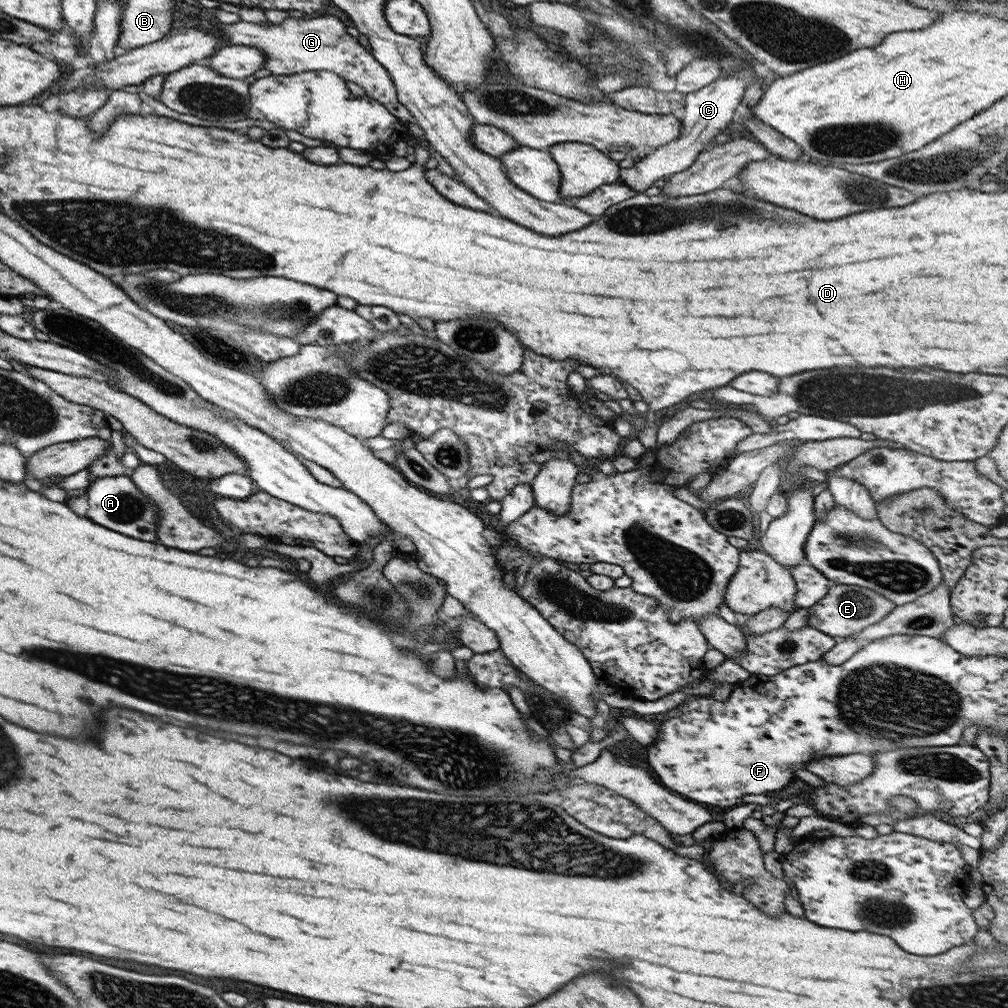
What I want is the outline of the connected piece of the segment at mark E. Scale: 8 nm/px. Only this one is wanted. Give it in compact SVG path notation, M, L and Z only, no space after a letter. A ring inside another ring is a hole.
M833 583L819 603L807 608L807 626L833 638L848 637L859 629L879 622L894 606L889 600L871 590Z

